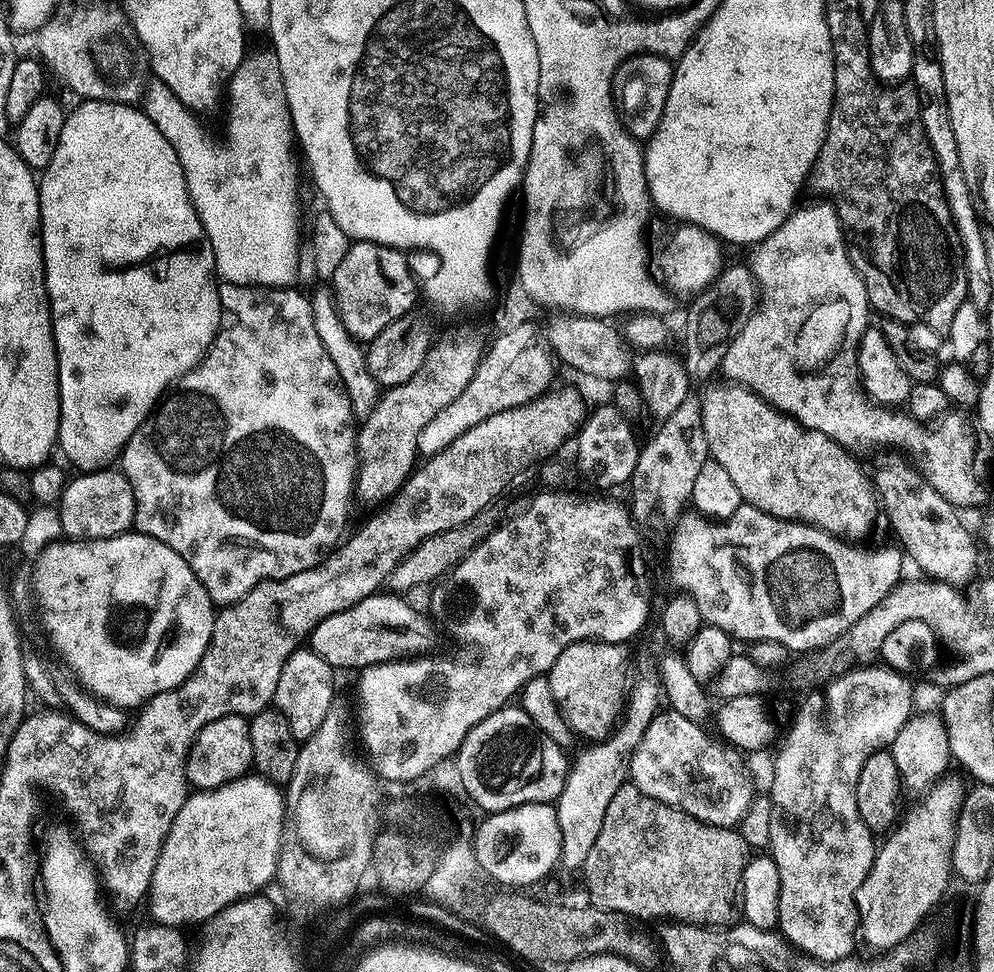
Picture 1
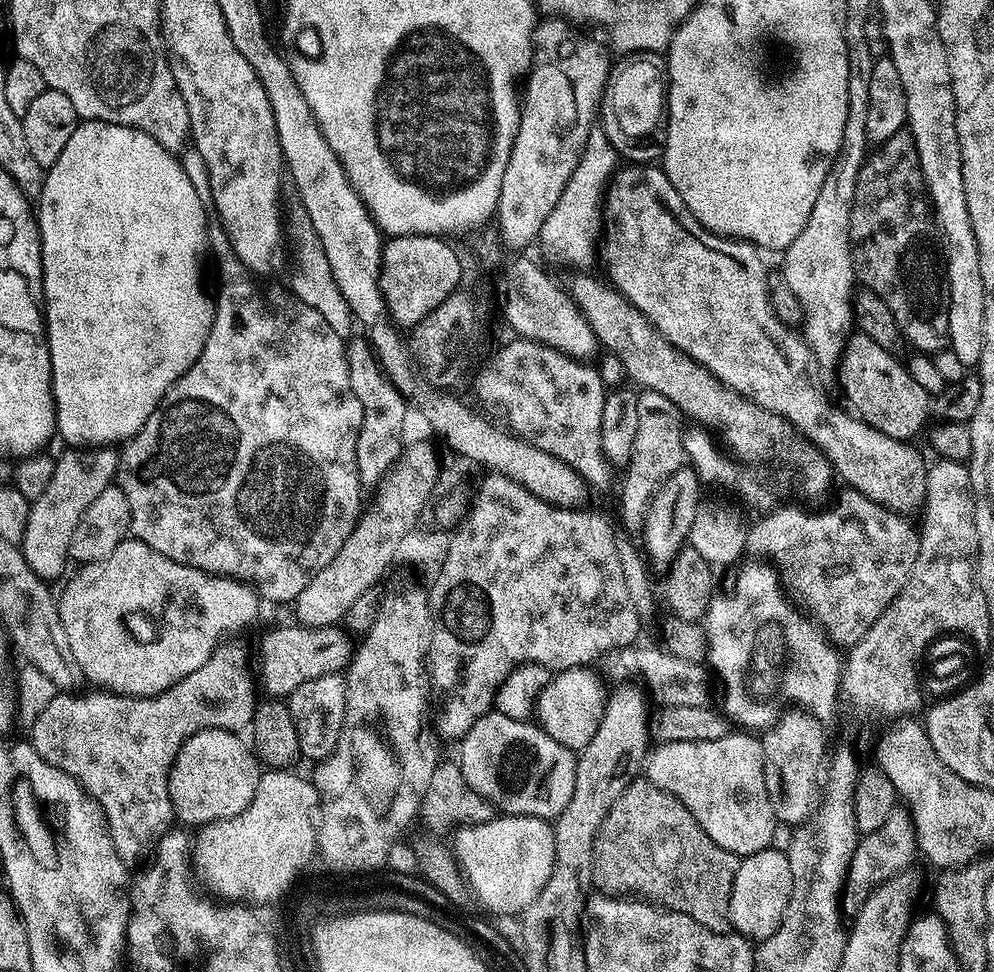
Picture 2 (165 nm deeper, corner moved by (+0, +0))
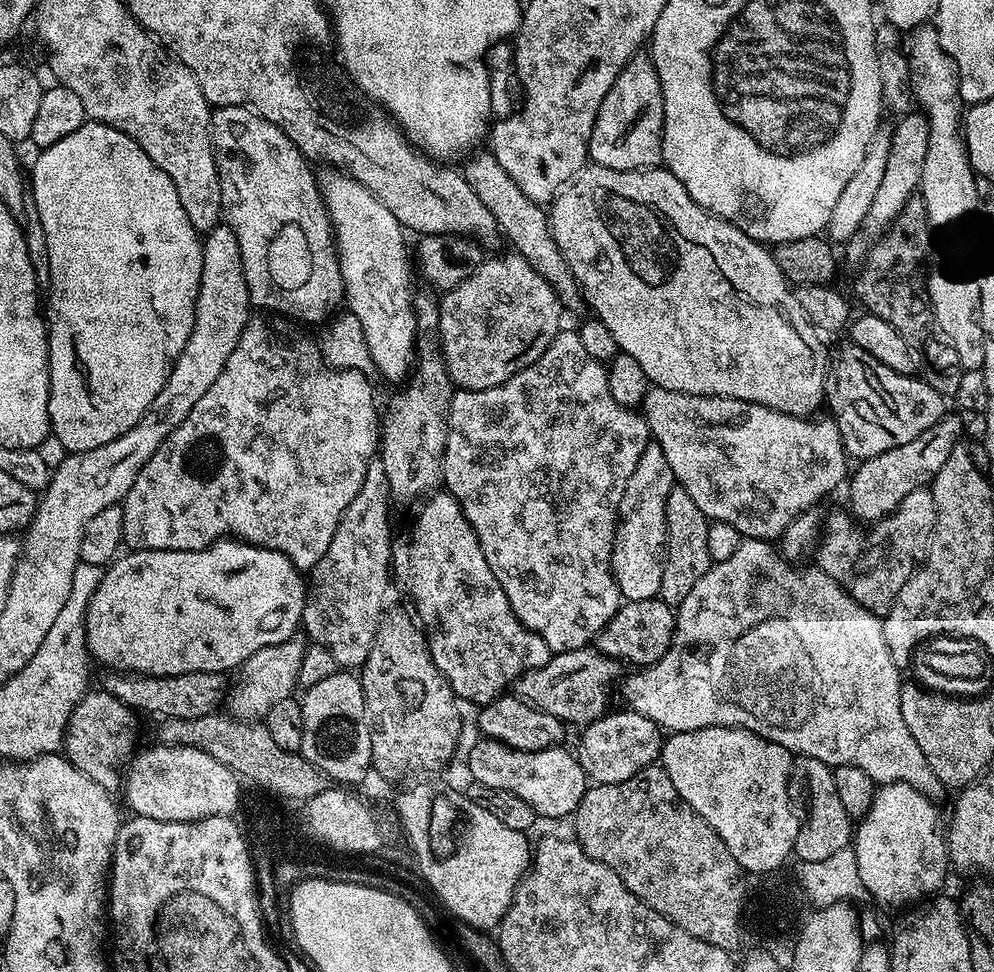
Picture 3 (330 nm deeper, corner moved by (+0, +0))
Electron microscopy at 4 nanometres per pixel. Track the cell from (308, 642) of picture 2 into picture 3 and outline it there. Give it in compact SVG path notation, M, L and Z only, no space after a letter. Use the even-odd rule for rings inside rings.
M107 671L102 682L103 691L111 693L123 704L129 705L136 712L158 714L159 717L176 717L193 720L196 717L213 715L224 696L225 675L218 672L196 671L190 674L168 676L144 676L140 673Z

